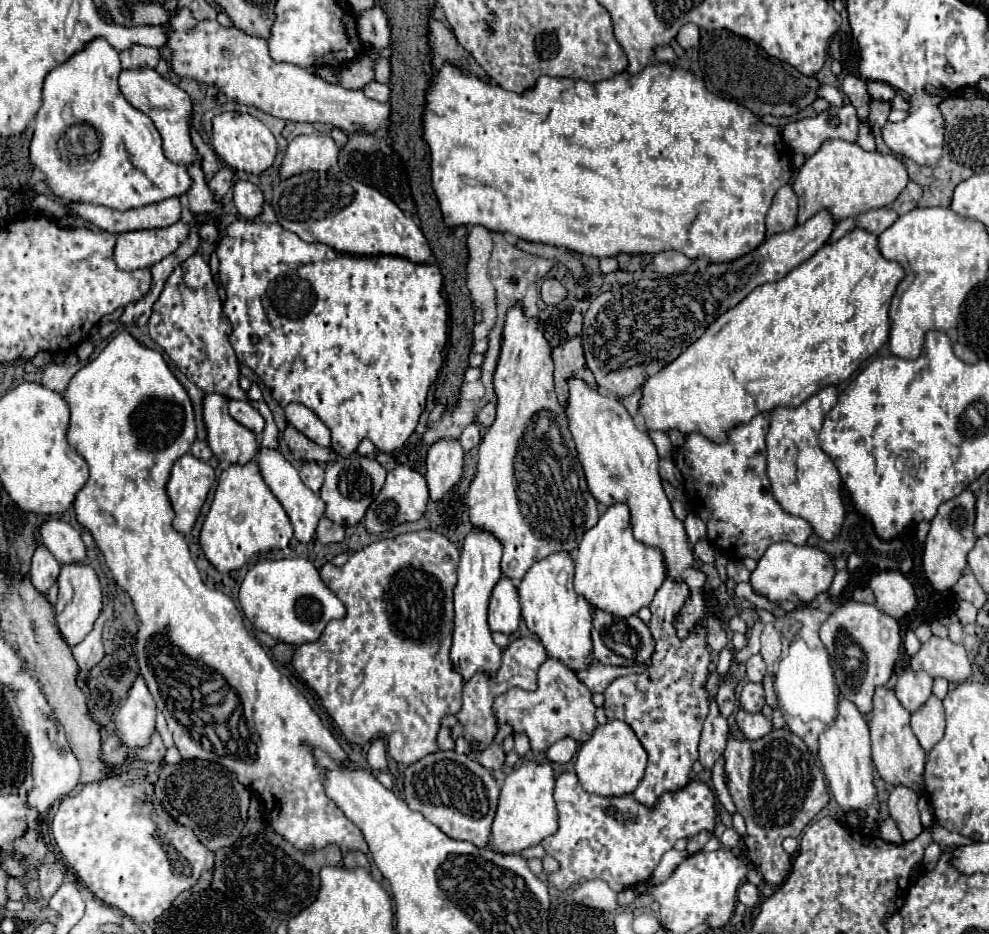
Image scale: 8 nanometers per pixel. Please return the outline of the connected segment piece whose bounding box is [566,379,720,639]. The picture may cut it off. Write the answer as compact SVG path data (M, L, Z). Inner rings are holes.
M572 379L568 383L570 401L566 407L566 415L590 493L602 505L614 505L618 501L626 503L632 513L632 533L636 541L660 549L664 555L666 575L678 583L688 585L690 595L674 621L678 637L686 639L688 635L692 635L696 625L704 625L710 615L720 615L720 607L716 593L706 589L706 573L696 567L684 523L672 513L670 501L662 489L662 479L658 475L660 457L656 453L656 447L648 433L636 429L632 417L614 395L594 391L580 379Z

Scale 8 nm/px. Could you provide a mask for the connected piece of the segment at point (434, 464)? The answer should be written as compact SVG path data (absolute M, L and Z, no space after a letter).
M442 439L428 449L426 457L426 483L430 491L430 501L440 501L462 477L464 471L464 451L462 445L452 439Z

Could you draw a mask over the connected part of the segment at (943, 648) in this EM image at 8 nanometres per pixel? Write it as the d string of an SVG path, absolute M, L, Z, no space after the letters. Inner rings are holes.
M934 635L922 645L918 655L912 657L912 669L928 671L932 677L944 677L950 683L962 683L972 675L966 649L950 639L940 639Z

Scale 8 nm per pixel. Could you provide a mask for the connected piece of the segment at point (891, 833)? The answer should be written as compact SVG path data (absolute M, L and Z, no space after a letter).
M890 817L880 823L880 837L888 843L902 843L902 835L900 835L894 819L890 819Z

